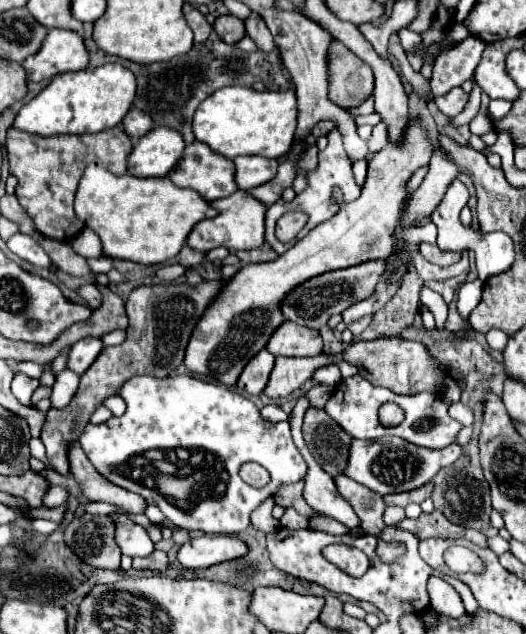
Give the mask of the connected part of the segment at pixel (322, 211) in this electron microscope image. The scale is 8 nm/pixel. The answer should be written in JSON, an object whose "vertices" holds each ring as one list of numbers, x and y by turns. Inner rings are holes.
{"vertices":[[333,129,333,131,329,131,327,137,329,137,329,145,327,145,327,149,319,151,319,165,317,165,317,169,307,173,307,189,301,191,301,193,297,193,297,195,293,197,293,201,279,199,279,201,273,203,271,207,267,207,267,215,265,215,265,243,269,243,271,249,273,249,277,255,285,253,287,249,291,249,291,247,293,247,299,239,303,239,313,227,317,227,319,223,331,219,331,217,339,211,339,205,329,201,329,197,331,197,331,187,333,187,333,185,339,185,339,187,343,189,343,199,345,199,345,203,355,201,355,199,359,197,359,193,361,193,359,187,355,185,355,179,353,179,353,173,351,173,351,161,349,161,349,157,347,157,345,149,343,149,339,131],[289,211,301,211,301,213,309,215,309,221,307,221,307,225,299,231,299,235,297,235,291,243,281,243,281,241,277,241,277,237,275,237,275,223,277,223,277,219,279,219,281,215,285,215,285,213,289,213]]}

